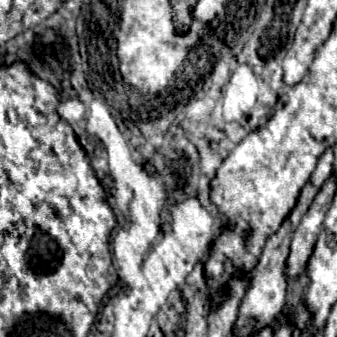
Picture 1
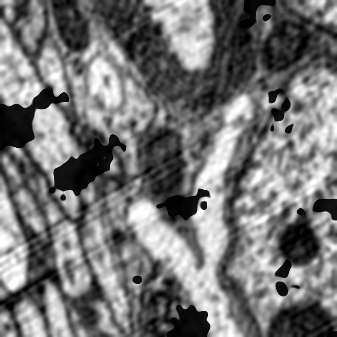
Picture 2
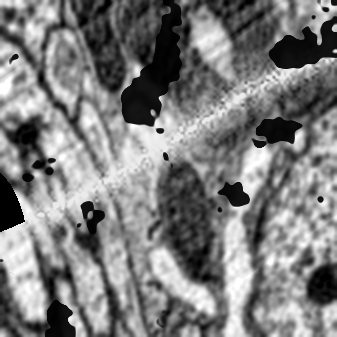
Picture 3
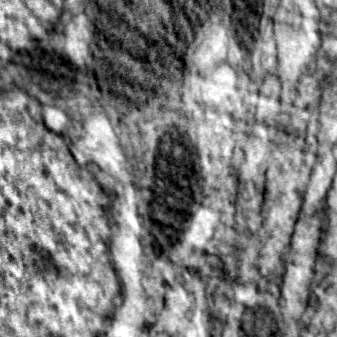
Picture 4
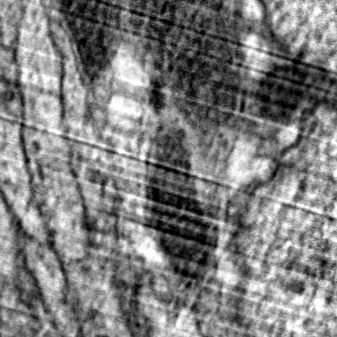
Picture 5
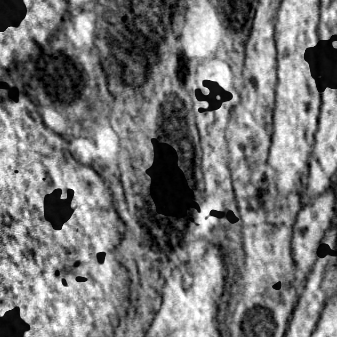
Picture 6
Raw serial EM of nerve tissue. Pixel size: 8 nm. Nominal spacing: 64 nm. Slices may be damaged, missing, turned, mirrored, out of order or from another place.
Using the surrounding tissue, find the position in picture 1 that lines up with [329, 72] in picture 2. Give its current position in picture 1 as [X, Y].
[12, 82]

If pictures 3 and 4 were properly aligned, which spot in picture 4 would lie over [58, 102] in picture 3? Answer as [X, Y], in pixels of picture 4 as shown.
[304, 62]

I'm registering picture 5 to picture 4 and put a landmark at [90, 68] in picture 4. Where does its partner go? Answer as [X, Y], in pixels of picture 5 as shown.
[248, 87]

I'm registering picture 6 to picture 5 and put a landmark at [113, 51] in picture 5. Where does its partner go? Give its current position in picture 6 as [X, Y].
[221, 19]

